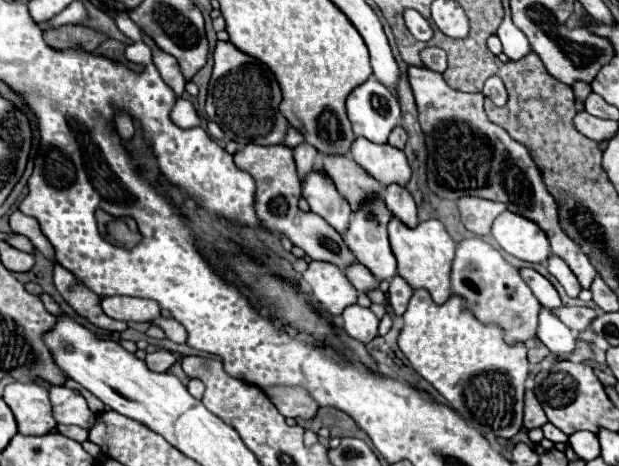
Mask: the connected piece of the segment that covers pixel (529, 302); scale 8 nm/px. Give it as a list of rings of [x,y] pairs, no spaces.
[[[479,237],[465,239],[457,245],[457,253],[453,259],[451,271],[451,291],[465,299],[465,307],[485,325],[497,325],[503,329],[503,339],[507,345],[523,343],[525,347],[533,347],[537,339],[537,325],[541,303],[523,281],[519,271],[509,265],[499,251],[495,251],[489,243]]]

